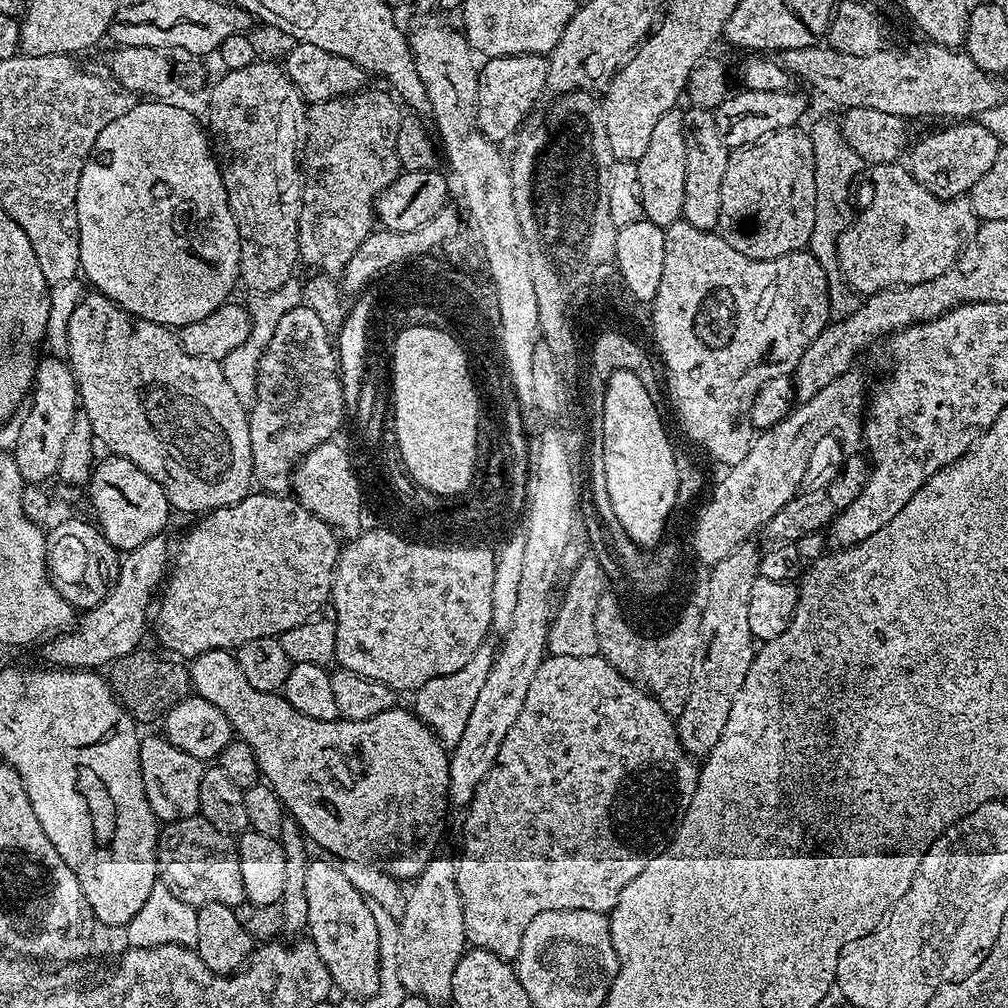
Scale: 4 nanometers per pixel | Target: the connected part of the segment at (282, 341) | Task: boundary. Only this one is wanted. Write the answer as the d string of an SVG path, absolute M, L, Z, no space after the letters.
M306 306L291 308L289 312L282 314L278 326L274 326L274 334L262 354L258 368L258 378L256 379L256 398L250 405L248 425L250 426L250 446L252 447L252 475L255 483L265 492L274 492L277 494L287 493L292 487L292 473L295 472L296 465L303 460L306 454L310 454L310 450L329 443L335 437L332 435L339 430L340 423L344 420L344 405L346 405L346 399L344 397L340 365L338 363L337 349L334 347L333 337L328 333L323 322L318 319L318 314L314 314L314 310L310 310Z

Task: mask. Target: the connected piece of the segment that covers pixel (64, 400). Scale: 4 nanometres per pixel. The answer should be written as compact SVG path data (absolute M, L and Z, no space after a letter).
M51 354L45 356L45 360L43 357L37 363L36 378L30 393L30 403L27 405L28 413L26 408L24 421L16 432L14 455L25 484L47 485L48 479L51 481L55 477L58 462L62 462L62 449L70 435L70 426L74 426L81 407L80 389L76 387L76 376L72 373L71 363Z

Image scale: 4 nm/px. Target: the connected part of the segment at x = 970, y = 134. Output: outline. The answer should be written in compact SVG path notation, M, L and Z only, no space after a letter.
M956 122L944 127L948 128L926 137L917 146L915 143L910 171L926 190L940 200L950 200L971 193L974 184L994 166L1001 147L998 138L977 122Z

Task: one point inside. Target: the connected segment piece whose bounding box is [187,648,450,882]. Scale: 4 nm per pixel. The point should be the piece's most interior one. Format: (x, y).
(369, 791)

